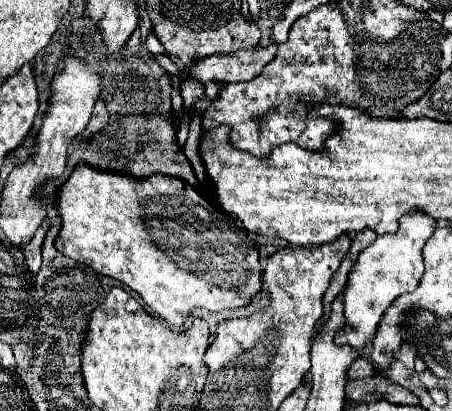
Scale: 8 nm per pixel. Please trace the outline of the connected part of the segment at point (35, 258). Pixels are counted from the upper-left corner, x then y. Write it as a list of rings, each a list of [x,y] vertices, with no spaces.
[[[42,223],[40,229],[36,231],[36,235],[30,239],[30,243],[26,243],[26,245],[22,247],[22,253],[24,253],[24,259],[26,259],[26,267],[30,269],[32,275],[38,273],[40,263],[42,263],[40,247],[42,247],[42,241],[44,241],[44,237],[46,237],[46,231],[48,231],[48,223]]]

